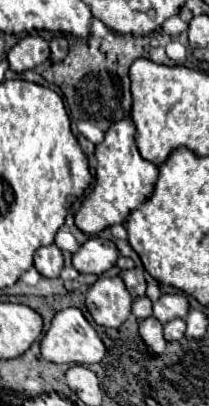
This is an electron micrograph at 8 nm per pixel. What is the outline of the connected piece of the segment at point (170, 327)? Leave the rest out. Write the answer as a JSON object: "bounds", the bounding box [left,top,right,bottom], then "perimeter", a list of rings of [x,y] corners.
{"bounds":[164,320,186,340],"perimeter":[[[170,320],[164,324],[164,338],[166,340],[182,340],[184,338],[184,330],[186,330],[186,322],[184,320]]]}

